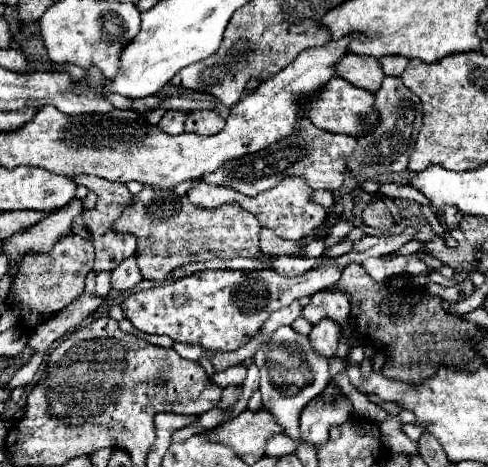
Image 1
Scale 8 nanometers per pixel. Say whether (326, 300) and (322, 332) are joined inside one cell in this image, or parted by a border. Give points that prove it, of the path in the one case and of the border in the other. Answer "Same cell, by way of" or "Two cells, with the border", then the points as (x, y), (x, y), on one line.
Two cells, with the border (314, 326), (317, 325), (317, 323), (319, 323), (321, 319), (332, 319), (333, 321), (340, 323), (342, 326)

